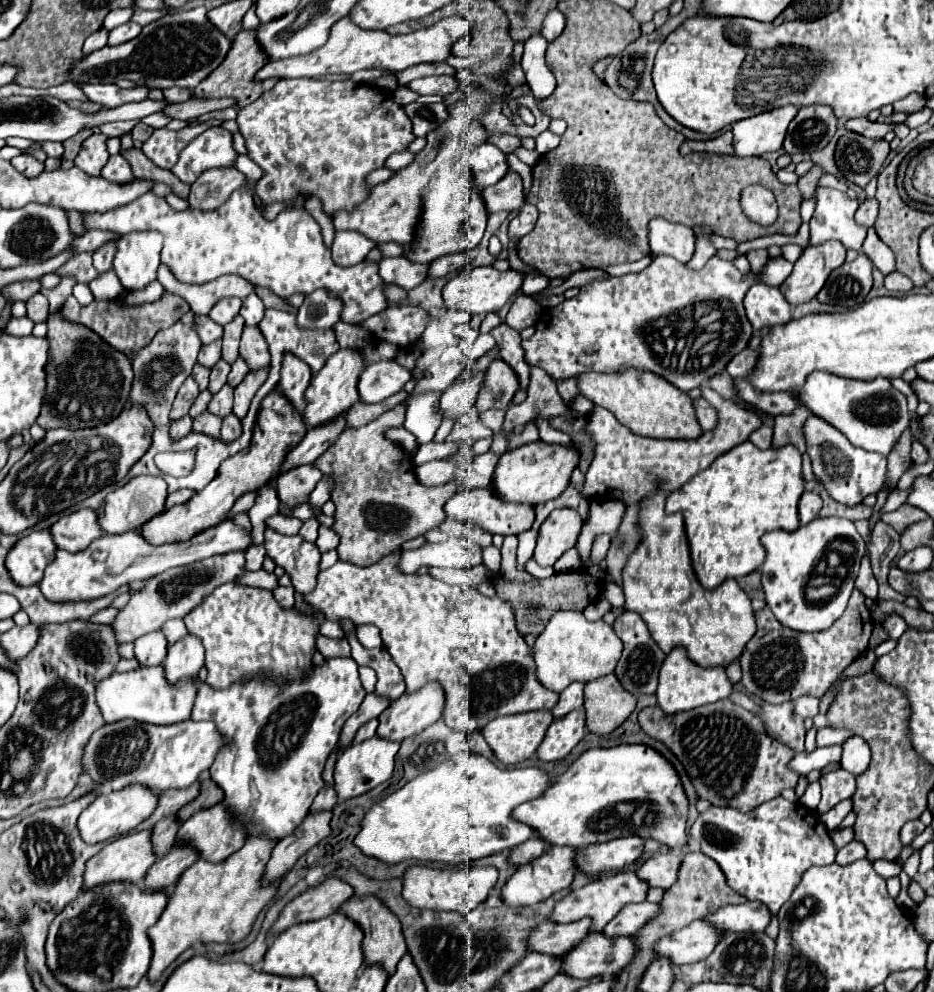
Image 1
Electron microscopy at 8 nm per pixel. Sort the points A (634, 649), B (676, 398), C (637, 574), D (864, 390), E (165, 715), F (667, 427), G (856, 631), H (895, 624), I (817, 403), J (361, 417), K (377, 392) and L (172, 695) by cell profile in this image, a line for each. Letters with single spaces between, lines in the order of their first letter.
A
B F
C
D I
E L
G
H
J
K

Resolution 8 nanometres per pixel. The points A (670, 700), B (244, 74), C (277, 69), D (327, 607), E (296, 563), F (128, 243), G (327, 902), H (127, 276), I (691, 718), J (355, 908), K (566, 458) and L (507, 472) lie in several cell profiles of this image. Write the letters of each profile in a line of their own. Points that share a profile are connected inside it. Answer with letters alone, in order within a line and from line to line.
A
B
C
D
E
F H
G
I
J
K L

